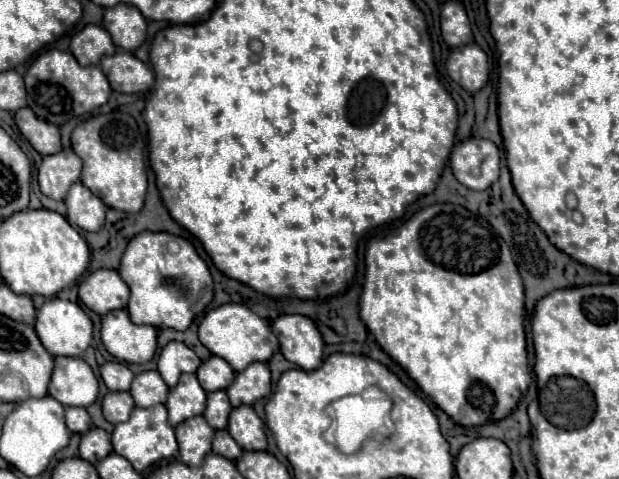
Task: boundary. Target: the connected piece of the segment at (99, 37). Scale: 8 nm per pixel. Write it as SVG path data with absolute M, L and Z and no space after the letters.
M86 25L80 33L72 37L70 51L80 61L80 65L98 65L104 55L116 53L108 31L100 25Z

